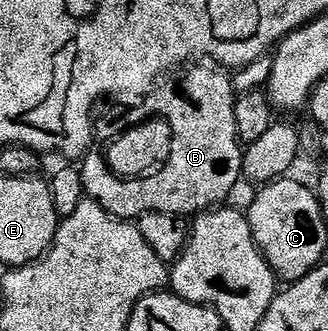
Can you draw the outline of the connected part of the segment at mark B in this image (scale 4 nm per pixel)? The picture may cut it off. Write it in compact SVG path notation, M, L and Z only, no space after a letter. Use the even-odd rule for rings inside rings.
M191 66L183 74L183 80L171 80L168 84L160 83L141 104L141 107L147 111L148 117L166 120L173 130L169 162L156 176L146 176L144 180L123 180L113 175L102 151L91 150L82 157L81 173L86 199L95 200L118 220L135 222L140 216L150 212L191 218L196 214L220 207L226 201L223 199L238 186L239 180L241 181L245 148L237 134L237 114L235 113L237 93L231 84L231 76L219 66Z

